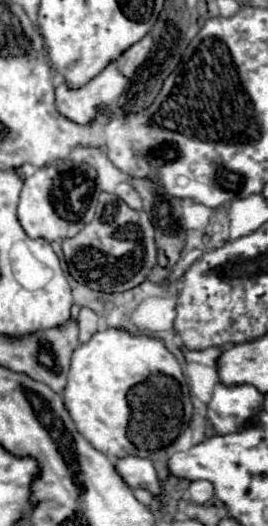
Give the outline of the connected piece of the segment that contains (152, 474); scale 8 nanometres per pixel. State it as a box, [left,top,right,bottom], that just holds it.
[114,457,160,495]

